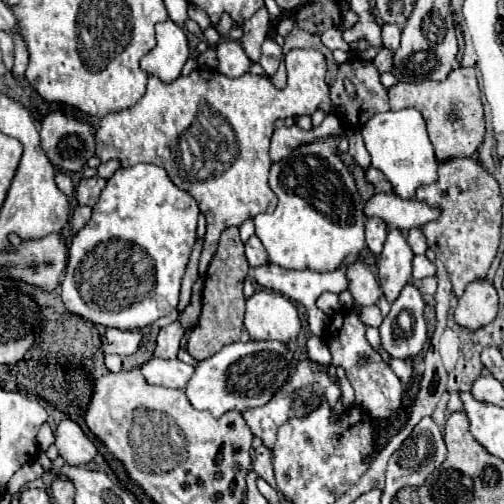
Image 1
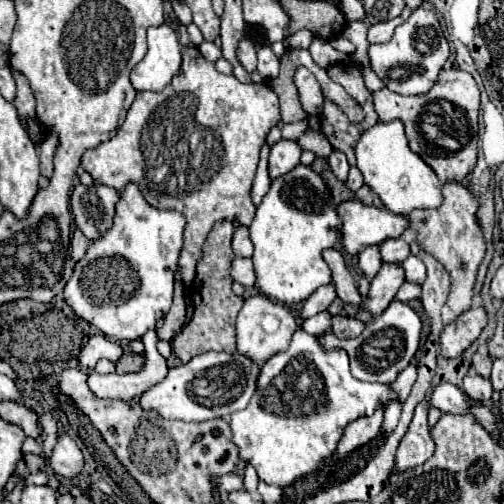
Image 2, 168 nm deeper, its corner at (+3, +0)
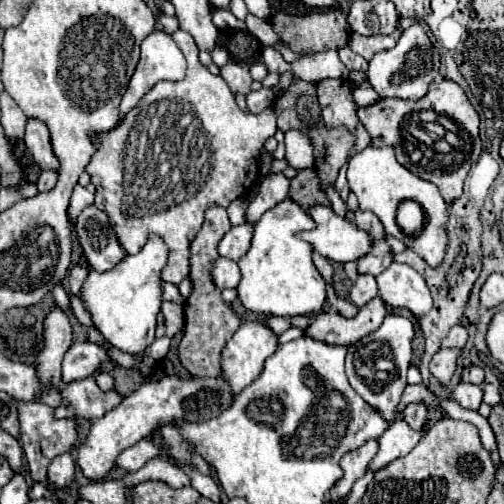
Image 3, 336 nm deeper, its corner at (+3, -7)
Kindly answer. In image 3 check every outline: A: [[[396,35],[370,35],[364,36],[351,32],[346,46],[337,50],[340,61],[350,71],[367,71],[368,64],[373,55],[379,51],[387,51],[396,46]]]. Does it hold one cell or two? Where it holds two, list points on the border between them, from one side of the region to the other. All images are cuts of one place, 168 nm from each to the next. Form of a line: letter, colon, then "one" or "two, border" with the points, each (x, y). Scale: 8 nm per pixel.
A: two, border (347, 43), (355, 52), (369, 61)

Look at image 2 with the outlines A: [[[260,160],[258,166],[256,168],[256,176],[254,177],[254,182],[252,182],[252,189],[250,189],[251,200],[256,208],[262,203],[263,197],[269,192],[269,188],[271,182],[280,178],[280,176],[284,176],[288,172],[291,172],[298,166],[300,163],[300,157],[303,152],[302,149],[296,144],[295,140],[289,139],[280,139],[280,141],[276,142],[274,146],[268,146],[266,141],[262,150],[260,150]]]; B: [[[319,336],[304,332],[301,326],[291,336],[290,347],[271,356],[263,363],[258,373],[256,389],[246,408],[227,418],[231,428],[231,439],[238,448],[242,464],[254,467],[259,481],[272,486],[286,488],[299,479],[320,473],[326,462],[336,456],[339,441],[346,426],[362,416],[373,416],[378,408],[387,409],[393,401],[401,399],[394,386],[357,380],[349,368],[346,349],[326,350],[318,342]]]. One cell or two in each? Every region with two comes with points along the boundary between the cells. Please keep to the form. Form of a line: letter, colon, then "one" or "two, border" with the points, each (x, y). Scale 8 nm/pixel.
A: two, border (271, 147), (267, 162), (267, 173), (271, 181)
B: one

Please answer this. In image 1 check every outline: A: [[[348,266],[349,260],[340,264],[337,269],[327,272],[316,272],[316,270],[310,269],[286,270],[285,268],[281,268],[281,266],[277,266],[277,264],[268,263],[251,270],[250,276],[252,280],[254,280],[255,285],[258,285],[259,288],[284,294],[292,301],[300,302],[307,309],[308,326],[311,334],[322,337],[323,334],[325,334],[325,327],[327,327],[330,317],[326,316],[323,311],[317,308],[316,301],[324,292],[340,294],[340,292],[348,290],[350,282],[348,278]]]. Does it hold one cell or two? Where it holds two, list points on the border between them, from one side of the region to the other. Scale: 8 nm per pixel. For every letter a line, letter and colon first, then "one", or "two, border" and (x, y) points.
A: one

